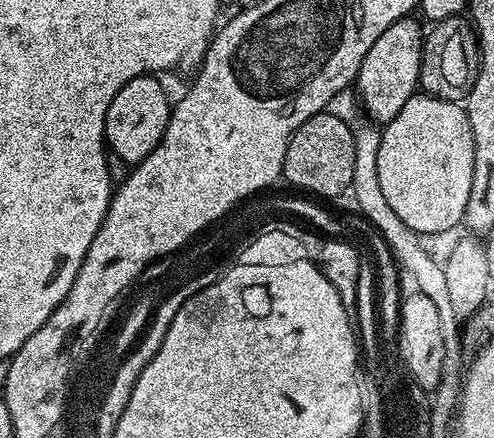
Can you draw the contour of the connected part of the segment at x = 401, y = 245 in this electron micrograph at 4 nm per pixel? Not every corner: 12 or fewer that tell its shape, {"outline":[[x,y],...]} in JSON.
{"outline":[[376,126],[355,131],[356,210],[384,235],[420,294],[444,300],[442,260],[379,189]]}

